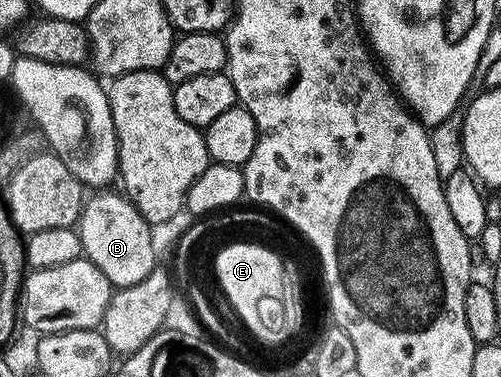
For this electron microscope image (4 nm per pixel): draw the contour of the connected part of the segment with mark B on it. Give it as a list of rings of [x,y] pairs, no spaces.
[[[104,189],[85,200],[79,217],[78,230],[81,235],[83,254],[106,275],[113,288],[135,286],[157,268],[156,247],[153,228],[140,215],[129,198],[121,192],[112,193]]]

